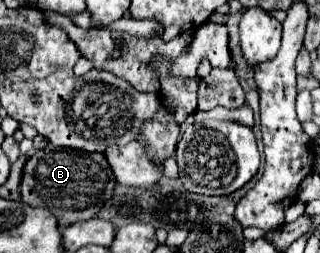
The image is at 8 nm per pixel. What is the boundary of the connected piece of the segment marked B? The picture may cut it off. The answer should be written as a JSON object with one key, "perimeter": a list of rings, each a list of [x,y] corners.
{"perimeter":[[[51,143],[45,149],[35,151],[25,167],[19,185],[21,201],[33,207],[49,209],[57,221],[59,229],[73,225],[75,221],[93,219],[105,205],[107,199],[113,197],[117,181],[103,153],[87,153],[79,149],[63,149],[53,147]]]}

